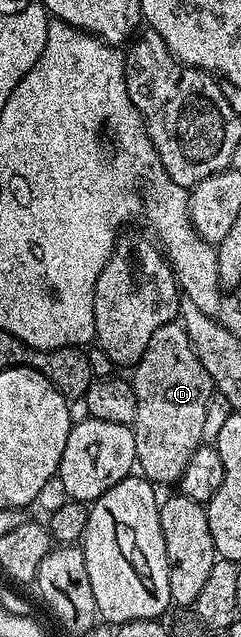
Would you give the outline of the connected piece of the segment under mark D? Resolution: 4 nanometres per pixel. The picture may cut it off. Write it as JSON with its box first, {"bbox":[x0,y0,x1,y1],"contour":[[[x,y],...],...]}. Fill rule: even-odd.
{"bbox":[130,322,213,485],"contour":[[[172,322],[156,330],[145,346],[139,363],[130,377],[137,398],[137,418],[134,422],[137,442],[137,468],[152,484],[174,485],[181,477],[189,458],[203,443],[205,410],[213,395],[213,387],[205,367],[190,344],[183,325]]]}

